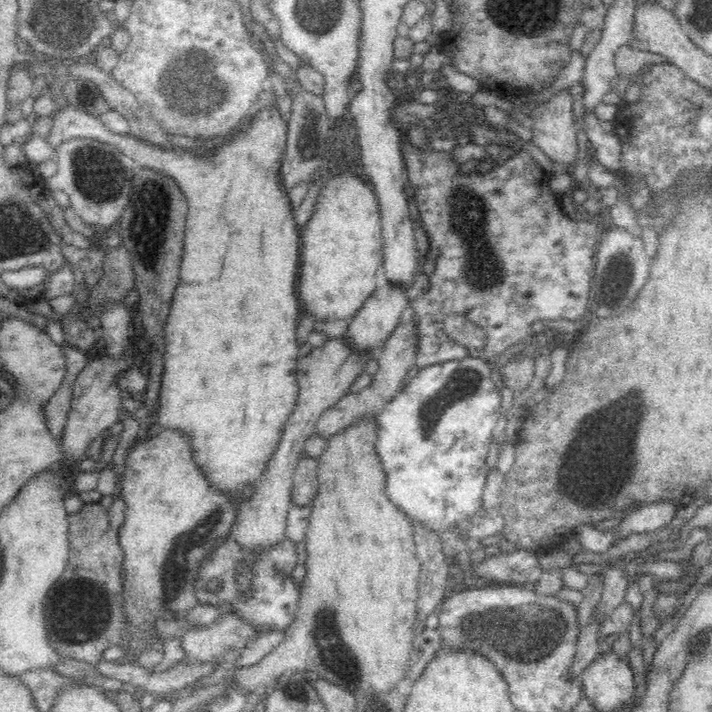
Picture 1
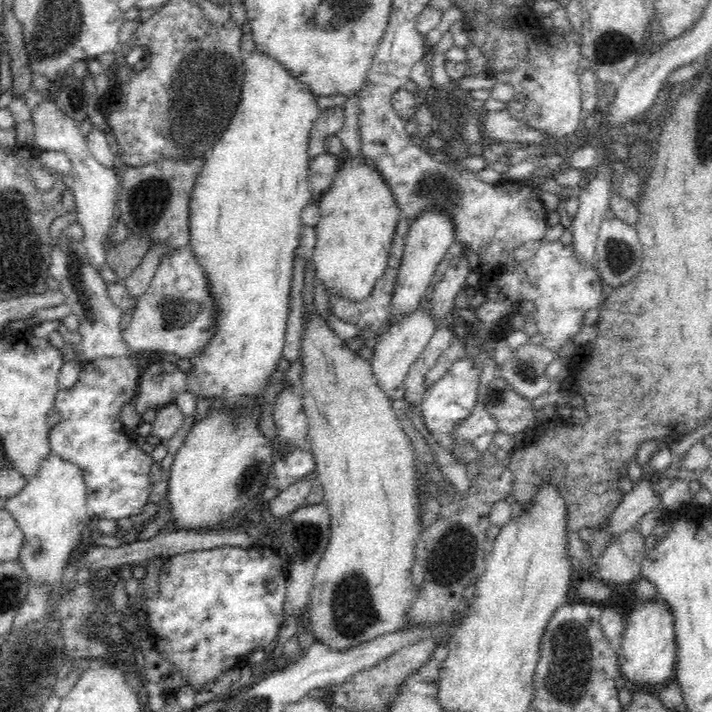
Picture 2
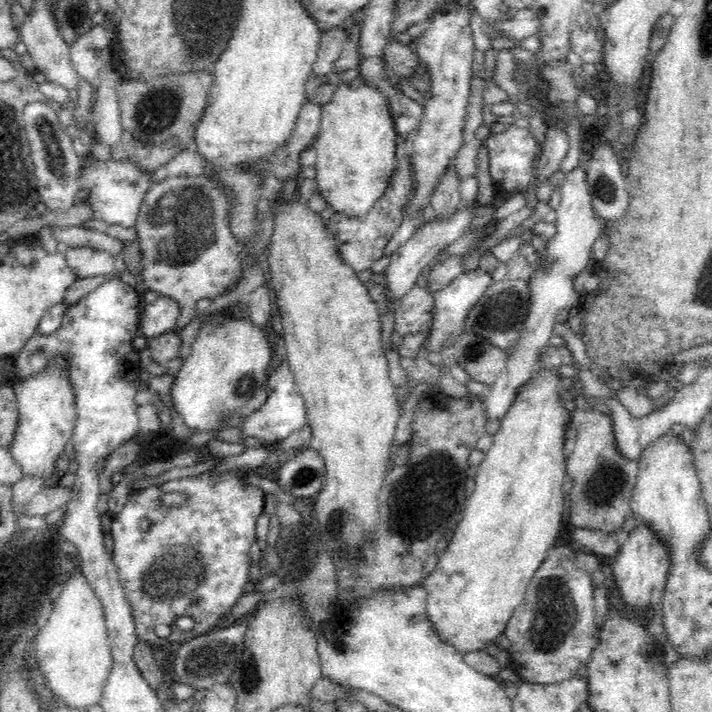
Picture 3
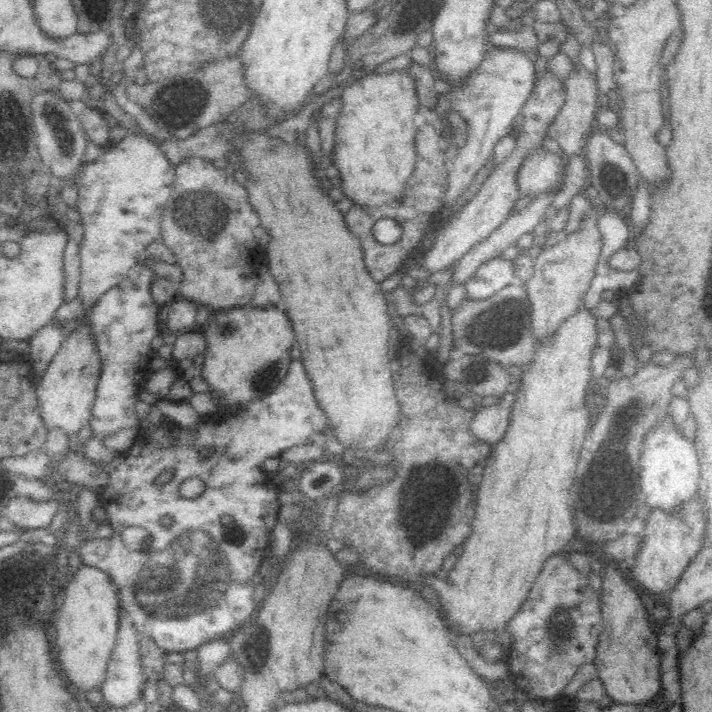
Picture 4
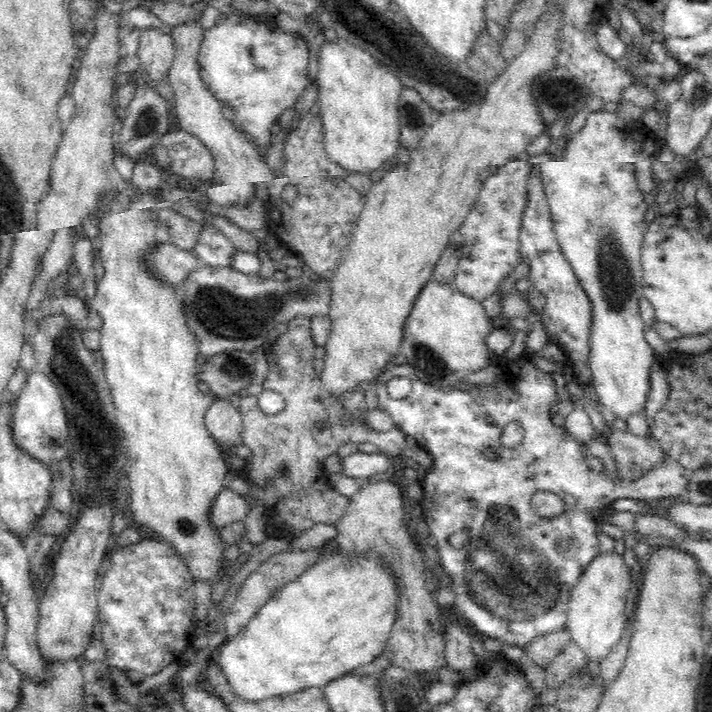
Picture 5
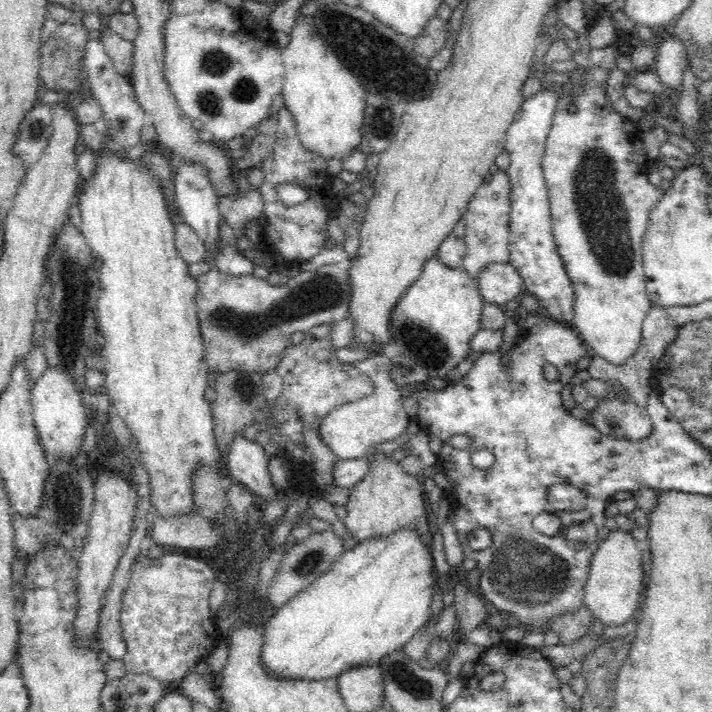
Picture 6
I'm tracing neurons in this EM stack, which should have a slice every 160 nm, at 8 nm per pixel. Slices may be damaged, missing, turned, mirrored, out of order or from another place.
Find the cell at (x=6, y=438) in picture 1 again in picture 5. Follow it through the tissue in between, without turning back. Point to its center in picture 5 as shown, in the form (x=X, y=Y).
(x=690, y=273)

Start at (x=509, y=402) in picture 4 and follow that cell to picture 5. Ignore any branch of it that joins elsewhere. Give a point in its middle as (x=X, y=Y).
(x=223, y=423)

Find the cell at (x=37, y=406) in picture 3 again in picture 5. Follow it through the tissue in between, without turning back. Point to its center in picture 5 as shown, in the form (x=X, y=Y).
(x=587, y=170)

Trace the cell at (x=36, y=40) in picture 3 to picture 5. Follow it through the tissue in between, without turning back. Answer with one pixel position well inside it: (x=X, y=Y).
(x=689, y=11)

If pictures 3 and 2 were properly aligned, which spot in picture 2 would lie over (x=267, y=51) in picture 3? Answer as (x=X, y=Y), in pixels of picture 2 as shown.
(x=271, y=110)

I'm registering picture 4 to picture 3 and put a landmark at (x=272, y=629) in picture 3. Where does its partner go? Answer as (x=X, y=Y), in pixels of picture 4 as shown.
(x=278, y=639)

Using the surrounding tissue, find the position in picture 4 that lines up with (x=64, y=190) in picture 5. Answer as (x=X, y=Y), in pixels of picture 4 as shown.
(x=672, y=214)

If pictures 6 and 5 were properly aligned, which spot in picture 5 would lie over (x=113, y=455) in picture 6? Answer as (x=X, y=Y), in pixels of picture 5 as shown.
(x=103, y=438)

